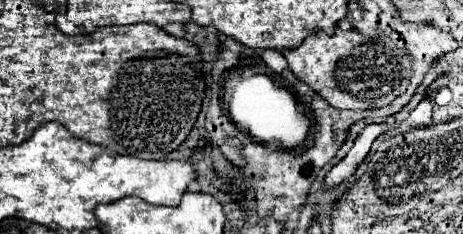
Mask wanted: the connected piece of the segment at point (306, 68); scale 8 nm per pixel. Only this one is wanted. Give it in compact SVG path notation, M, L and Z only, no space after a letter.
M335 29L333 35L325 31L309 35L297 49L283 49L289 69L297 79L317 91L329 105L337 109L379 109L389 105L399 91L407 89L411 77L409 57L395 47L387 37L361 35L355 29Z

